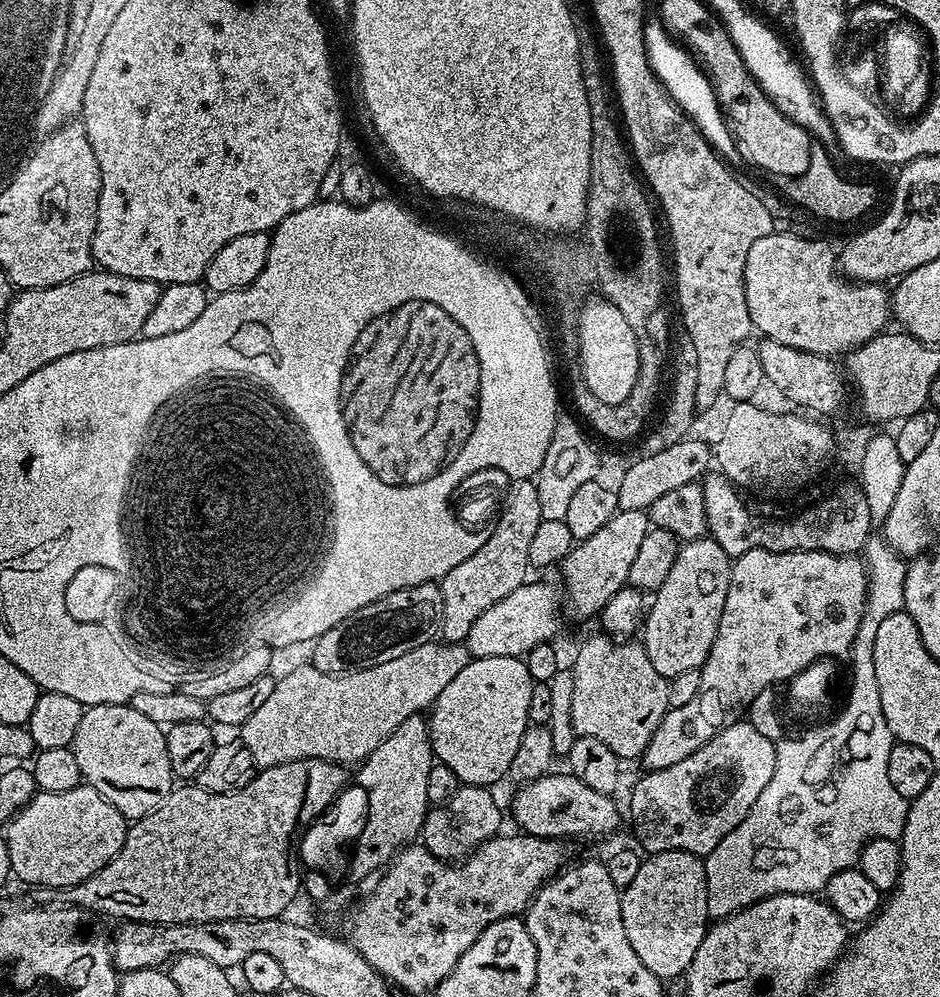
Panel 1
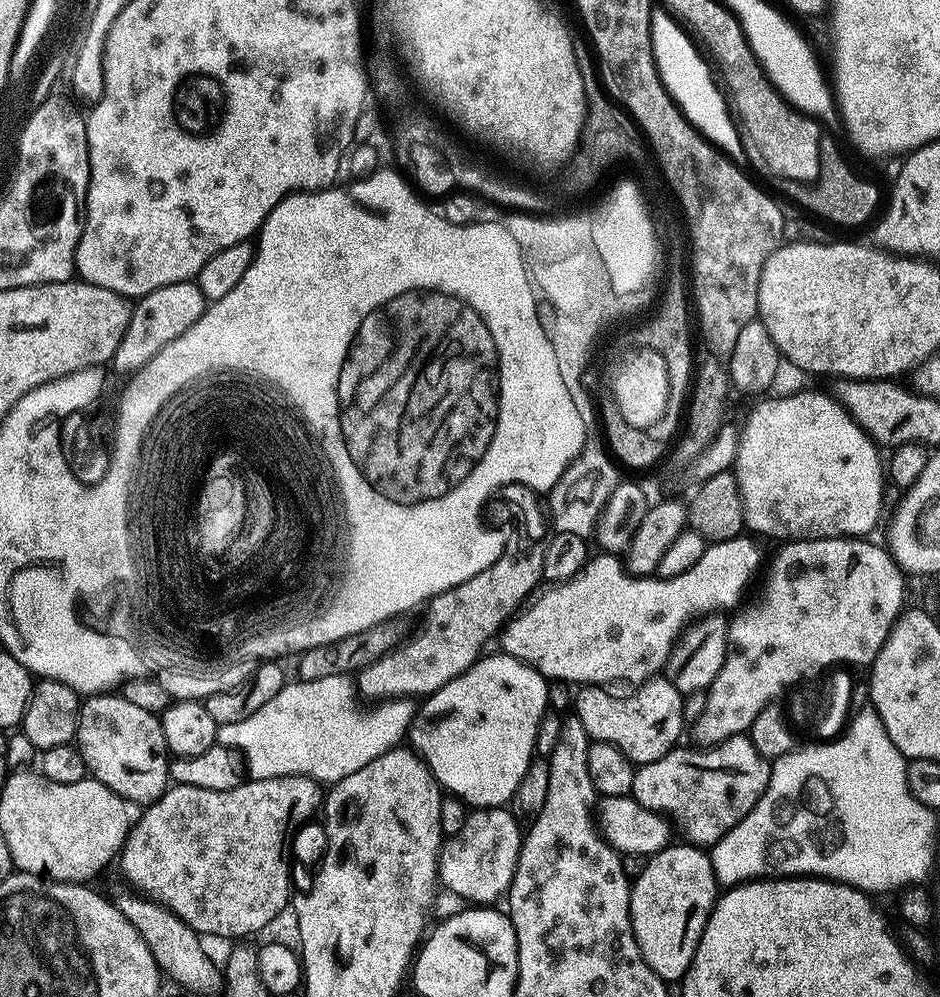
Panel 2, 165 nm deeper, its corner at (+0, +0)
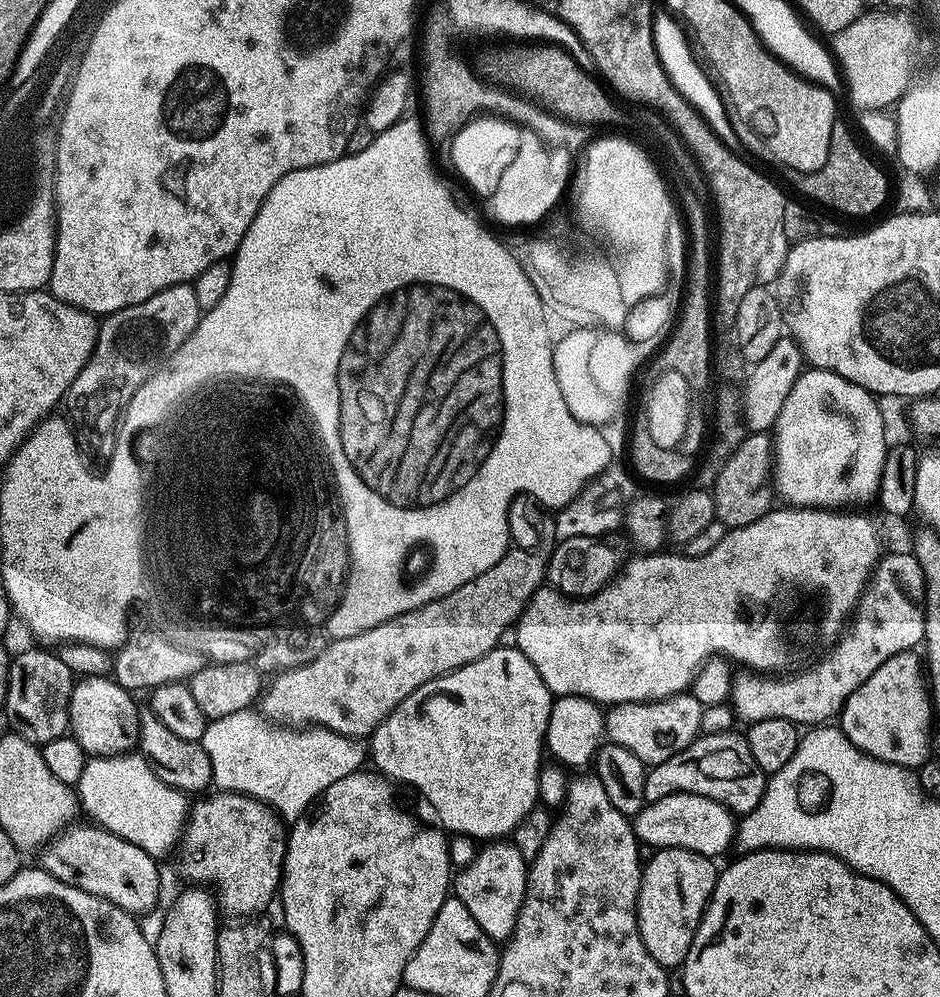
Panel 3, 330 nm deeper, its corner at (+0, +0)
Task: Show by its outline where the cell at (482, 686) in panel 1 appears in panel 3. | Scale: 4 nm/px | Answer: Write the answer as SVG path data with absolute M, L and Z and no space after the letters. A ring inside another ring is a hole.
M495 647L482 658L478 658L458 670L447 672L444 676L439 676L422 686L418 686L418 690L414 690L414 694L407 696L384 719L384 723L380 724L375 732L372 733L370 737L370 760L371 763L373 760L377 764L373 765L381 773L391 774L393 777L401 776L402 779L409 780L428 799L429 806L436 811L437 818L441 820L439 823L449 833L471 836L477 842L490 842L495 838L504 838L512 834L531 809L537 805L540 794L538 790L538 778L540 777L540 769L542 767L540 751L543 753L546 748L545 736L547 734L547 724L553 701L552 691L548 689L546 682L542 682L538 670L534 670L534 666L530 666L530 662L520 652L519 648L502 649Z

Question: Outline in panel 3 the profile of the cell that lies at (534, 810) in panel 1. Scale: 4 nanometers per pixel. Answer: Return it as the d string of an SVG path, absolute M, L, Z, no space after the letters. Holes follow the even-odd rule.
M672 792L666 798L645 803L634 817L637 841L649 849L685 848L709 858L723 854L733 841L737 821L723 804L689 792Z

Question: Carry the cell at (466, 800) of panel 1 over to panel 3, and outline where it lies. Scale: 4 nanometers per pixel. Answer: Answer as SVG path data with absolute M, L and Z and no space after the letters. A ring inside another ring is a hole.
M488 842L454 876L454 896L474 914L474 920L492 940L507 941L526 894L528 864L512 842Z

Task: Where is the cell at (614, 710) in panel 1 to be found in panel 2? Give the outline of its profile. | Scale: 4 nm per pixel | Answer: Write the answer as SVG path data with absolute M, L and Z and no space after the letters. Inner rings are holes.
M653 678L644 681L629 696L611 696L609 689L604 686L584 686L575 693L574 714L586 726L586 734L591 741L601 740L610 742L610 746L618 746L626 758L639 766L649 764L662 758L681 743L680 731L686 728L684 723L684 696L675 688L667 678Z

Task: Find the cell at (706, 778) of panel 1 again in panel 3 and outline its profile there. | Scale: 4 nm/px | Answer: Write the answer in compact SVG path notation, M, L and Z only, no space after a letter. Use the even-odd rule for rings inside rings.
M735 731L709 736L701 734L693 744L686 746L686 750L676 752L666 762L651 765L647 769L645 801L661 800L672 792L689 792L723 804L733 814L754 810L764 797L766 774L758 762L754 762L747 739L736 735Z

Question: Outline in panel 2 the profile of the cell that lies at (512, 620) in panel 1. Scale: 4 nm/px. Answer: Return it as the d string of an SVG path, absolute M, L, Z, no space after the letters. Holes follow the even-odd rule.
M741 534L729 540L718 540L709 543L704 549L702 558L698 558L698 562L694 562L694 566L690 566L690 570L686 570L686 574L678 574L669 580L661 580L655 574L634 576L628 571L625 561L619 555L593 555L588 563L585 564L584 570L579 572L574 580L564 580L560 584L549 583L547 586L541 587L521 604L520 609L513 616L508 617L508 623L504 625L499 633L503 655L518 658L526 666L538 670L538 674L542 674L545 680L549 682L563 682L568 686L613 686L612 684L639 686L644 681L653 679L663 669L668 660L668 655L672 653L672 647L693 621L709 614L724 614L727 613L727 608L733 607L732 609L735 609L737 607L735 604L739 602L740 595L743 594L744 587L748 584L748 579L760 568L760 548L755 542L757 543L751 535Z

